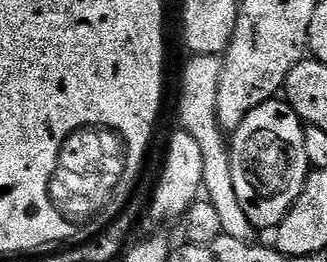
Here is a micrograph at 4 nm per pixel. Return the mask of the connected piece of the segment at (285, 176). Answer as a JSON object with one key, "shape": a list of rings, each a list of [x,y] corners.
{"shape":[[[273,100],[254,108],[242,124],[230,134],[232,179],[238,204],[246,212],[246,220],[257,231],[275,231],[290,208],[302,196],[310,173],[304,139],[305,123],[287,100]]]}

